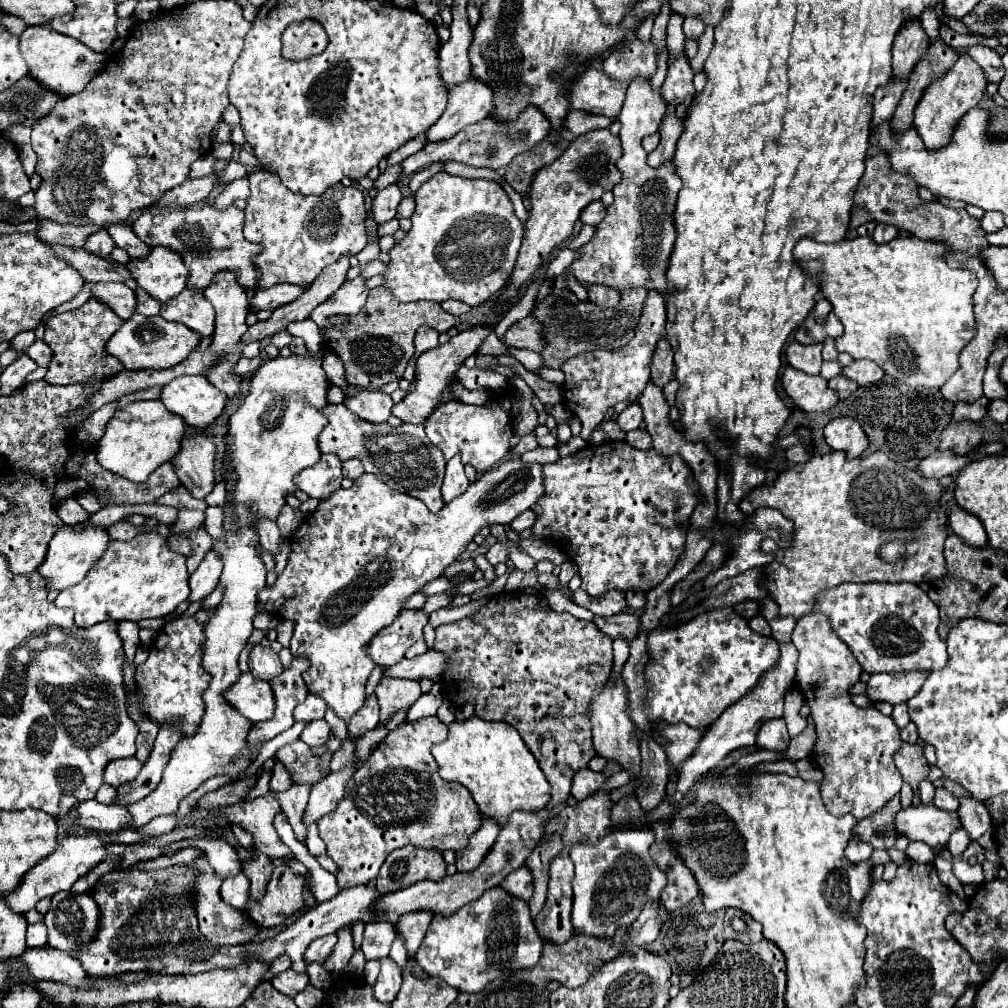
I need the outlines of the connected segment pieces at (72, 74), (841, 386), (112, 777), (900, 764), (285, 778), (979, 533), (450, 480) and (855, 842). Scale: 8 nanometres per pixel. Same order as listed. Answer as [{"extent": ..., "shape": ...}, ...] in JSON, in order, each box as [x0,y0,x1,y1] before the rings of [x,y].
[{"extent":[21,26,107,96],"shape":[[[27,26],[27,30],[21,34],[21,52],[27,60],[31,76],[49,86],[51,90],[59,92],[61,96],[81,92],[87,86],[87,82],[103,70],[103,62],[107,62],[105,54],[93,52],[81,42],[71,40],[69,36],[63,36],[51,30],[49,26]]]},{"extent":[829,374,857,400],"shape":[[[839,374],[839,376],[831,378],[831,380],[829,380],[829,388],[833,388],[833,390],[839,394],[839,398],[841,398],[841,400],[845,400],[851,392],[855,392],[855,390],[857,390],[855,382],[851,382],[849,378],[843,378],[843,374]]]},{"extent":[103,756,141,788],"shape":[[[131,756],[131,758],[119,758],[115,762],[109,762],[107,764],[107,770],[103,770],[103,782],[113,786],[113,788],[119,788],[123,782],[131,782],[133,778],[137,778],[139,770],[141,770],[141,762]]]},{"extent":[895,742,927,790],"shape":[[[901,742],[901,748],[895,752],[895,766],[899,768],[901,776],[905,782],[909,782],[913,786],[913,790],[917,790],[919,782],[923,782],[927,778],[927,760],[923,756],[923,748],[917,744],[909,744],[909,742]]]},{"extent":[271,760,291,792],"shape":[[[277,760],[275,768],[273,768],[273,778],[271,778],[271,790],[273,792],[283,792],[291,786],[291,780],[289,780],[289,774],[285,772],[283,764]]]},{"extent":[949,504,989,548],"shape":[[[953,504],[949,508],[949,528],[953,534],[963,538],[963,542],[967,542],[967,546],[977,546],[977,548],[989,546],[985,528],[979,522],[979,518],[961,510],[957,504]]]},{"extent":[441,462,469,502],"shape":[[[447,462],[447,472],[445,472],[445,480],[441,486],[441,494],[445,502],[451,502],[453,498],[457,498],[459,494],[463,494],[469,486],[469,480],[463,472],[463,462]]]},{"extent":[845,838,873,862],"shape":[[[853,838],[849,844],[847,844],[847,848],[845,848],[845,858],[849,860],[849,862],[863,862],[863,860],[869,860],[869,856],[871,856],[871,852],[873,852],[873,848],[869,846],[869,844],[865,844],[865,842],[861,842],[859,838]]]}]

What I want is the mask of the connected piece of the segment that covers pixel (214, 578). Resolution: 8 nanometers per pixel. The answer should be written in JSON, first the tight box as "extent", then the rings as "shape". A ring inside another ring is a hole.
{"extent":[189,552,223,604],"shape":[[[207,552],[207,556],[199,564],[199,568],[189,578],[189,586],[191,586],[189,602],[191,604],[201,602],[207,594],[211,594],[217,588],[221,570],[223,570],[223,564],[219,562],[219,556],[215,552]]]}

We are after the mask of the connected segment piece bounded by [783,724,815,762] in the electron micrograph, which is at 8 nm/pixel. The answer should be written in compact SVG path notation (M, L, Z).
M807 724L807 728L799 736L791 738L789 748L783 752L783 758L793 760L793 762L801 760L801 758L807 758L811 754L813 746L815 746L815 726Z

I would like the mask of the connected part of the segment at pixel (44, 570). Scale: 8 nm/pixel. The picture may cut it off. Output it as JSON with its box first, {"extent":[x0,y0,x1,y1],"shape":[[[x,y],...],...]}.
{"extent":[37,524,111,590],"shape":[[[65,524],[51,538],[47,558],[45,558],[45,562],[41,564],[41,568],[37,572],[47,580],[49,588],[63,590],[71,584],[77,584],[87,574],[87,570],[91,570],[91,566],[105,554],[109,544],[111,544],[111,536],[109,536],[109,530],[105,526],[75,528],[75,526]]]}

